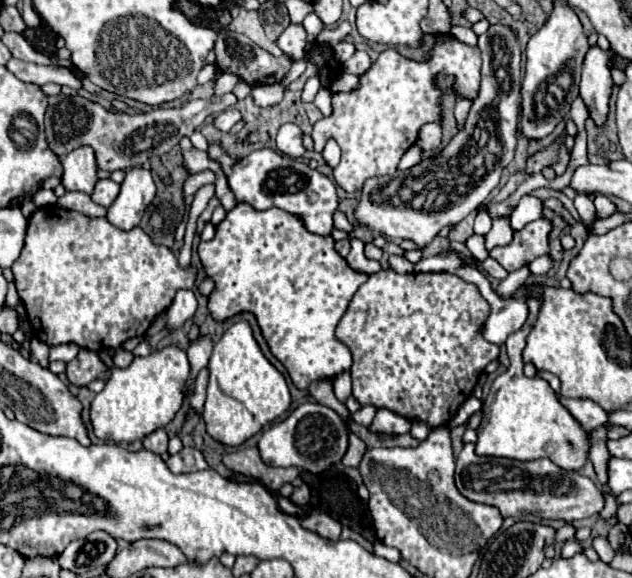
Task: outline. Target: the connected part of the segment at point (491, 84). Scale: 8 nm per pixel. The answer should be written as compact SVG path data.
M491 24L489 30L479 36L477 46L483 58L481 90L471 106L463 132L457 132L451 144L435 160L423 160L423 164L405 170L405 174L397 170L393 176L367 180L367 184L361 190L359 206L355 210L355 216L363 226L373 228L387 238L413 240L419 248L425 248L431 244L431 240L437 236L441 228L445 228L447 224L461 222L471 210L477 210L487 200L489 192L499 184L501 172L513 160L517 146L515 132L517 132L519 90L521 90L521 48L517 44L515 32L503 24Z

